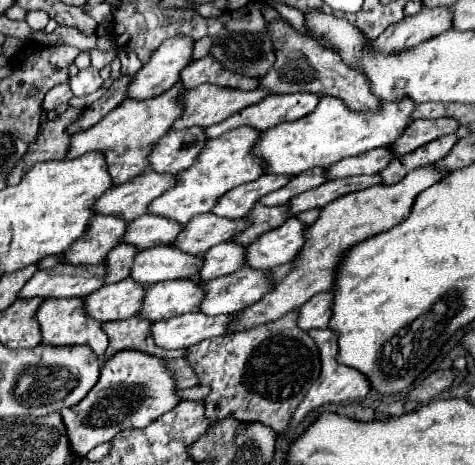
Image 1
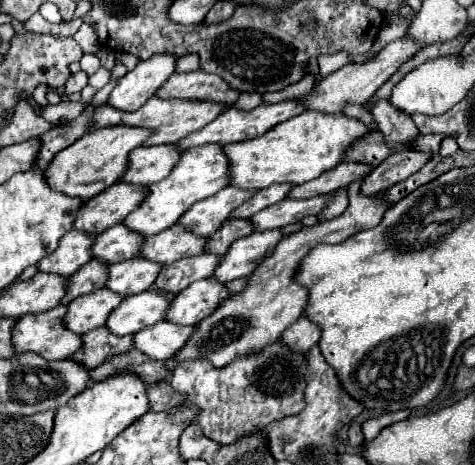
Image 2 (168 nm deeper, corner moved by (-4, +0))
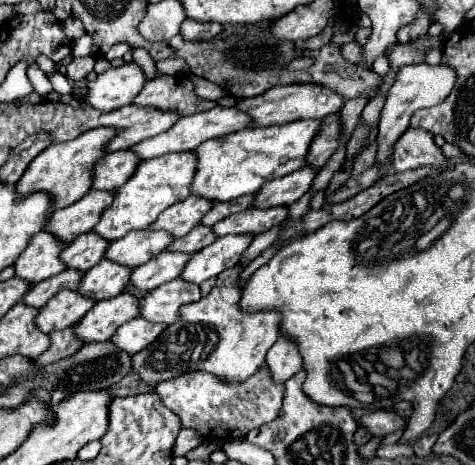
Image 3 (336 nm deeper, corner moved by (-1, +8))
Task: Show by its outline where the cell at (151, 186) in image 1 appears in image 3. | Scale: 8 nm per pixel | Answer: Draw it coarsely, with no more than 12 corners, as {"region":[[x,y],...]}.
{"region":[[90,190],[56,210],[48,232],[72,242],[90,232],[114,192]]}

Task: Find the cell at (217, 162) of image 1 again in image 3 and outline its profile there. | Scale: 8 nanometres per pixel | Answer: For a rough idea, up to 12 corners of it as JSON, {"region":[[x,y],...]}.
{"region":[[196,152],[144,160],[96,230],[146,230],[190,196]]}

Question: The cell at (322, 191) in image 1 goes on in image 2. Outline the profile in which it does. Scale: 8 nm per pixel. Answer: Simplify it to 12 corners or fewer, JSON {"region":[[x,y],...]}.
{"region":[[329,196],[281,200],[255,216],[253,230],[273,230],[319,214]]}

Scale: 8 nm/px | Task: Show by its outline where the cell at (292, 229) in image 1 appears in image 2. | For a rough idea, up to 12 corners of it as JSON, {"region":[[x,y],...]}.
{"region":[[281,230],[253,232],[221,256],[213,278],[229,282],[249,276]]}

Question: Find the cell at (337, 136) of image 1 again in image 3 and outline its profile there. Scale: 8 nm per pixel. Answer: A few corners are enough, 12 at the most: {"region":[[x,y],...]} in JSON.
{"region":[[320,120],[200,144],[192,194],[226,202],[306,166]]}

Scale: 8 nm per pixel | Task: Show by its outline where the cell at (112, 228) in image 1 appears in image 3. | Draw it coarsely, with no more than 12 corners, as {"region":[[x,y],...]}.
{"region":[[36,234],[14,264],[16,276],[32,284],[66,264],[60,242]]}

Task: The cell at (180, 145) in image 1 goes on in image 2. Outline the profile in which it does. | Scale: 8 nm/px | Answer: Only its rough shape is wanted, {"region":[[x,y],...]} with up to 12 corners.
{"region":[[139,146],[131,152],[125,184],[163,180],[179,160],[169,146]]}

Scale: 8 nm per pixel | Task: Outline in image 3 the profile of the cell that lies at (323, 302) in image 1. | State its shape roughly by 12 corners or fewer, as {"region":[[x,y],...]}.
{"region":[[280,336],[266,354],[274,380],[286,382],[302,368],[298,344]]}

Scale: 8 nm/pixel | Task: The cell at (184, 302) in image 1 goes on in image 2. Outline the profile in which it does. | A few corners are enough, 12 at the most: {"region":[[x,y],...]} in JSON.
{"region":[[151,288],[127,296],[105,326],[135,334],[163,320],[169,298]]}

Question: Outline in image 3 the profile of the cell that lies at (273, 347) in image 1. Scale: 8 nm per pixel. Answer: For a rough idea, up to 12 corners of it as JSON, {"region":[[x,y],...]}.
{"region":[[266,366],[244,382],[196,370],[160,382],[204,438],[242,440],[280,414]]}

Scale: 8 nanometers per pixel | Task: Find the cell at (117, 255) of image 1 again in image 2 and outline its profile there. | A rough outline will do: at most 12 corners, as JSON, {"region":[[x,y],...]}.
{"region":[[89,260],[67,284],[61,304],[107,282],[107,266]]}

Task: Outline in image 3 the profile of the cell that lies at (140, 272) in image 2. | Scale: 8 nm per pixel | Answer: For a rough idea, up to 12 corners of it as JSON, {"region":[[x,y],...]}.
{"region":[[102,258],[80,294],[104,300],[124,292],[132,268]]}

